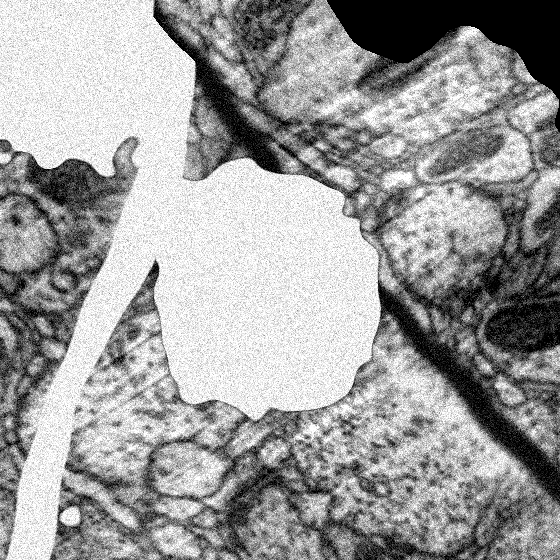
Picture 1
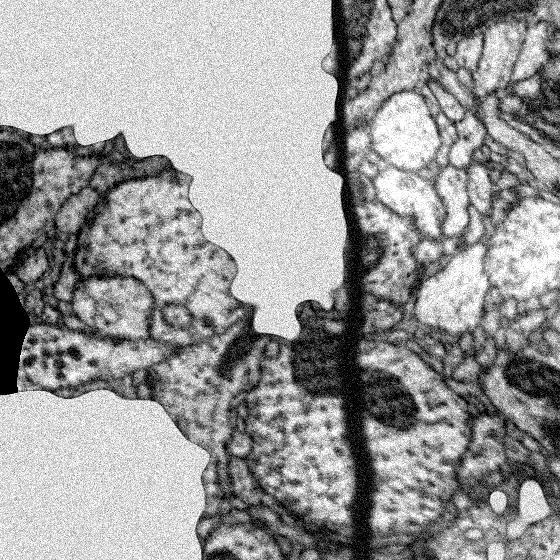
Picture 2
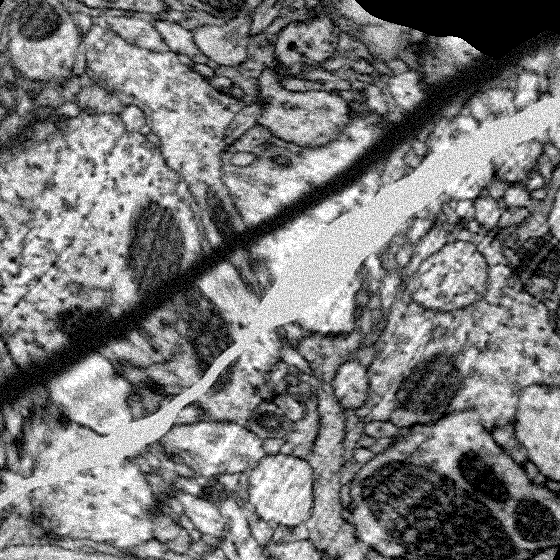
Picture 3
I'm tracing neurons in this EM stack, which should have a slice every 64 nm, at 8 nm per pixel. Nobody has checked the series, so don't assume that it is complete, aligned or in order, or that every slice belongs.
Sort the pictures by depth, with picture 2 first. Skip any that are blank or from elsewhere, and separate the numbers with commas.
2, 3, 1

